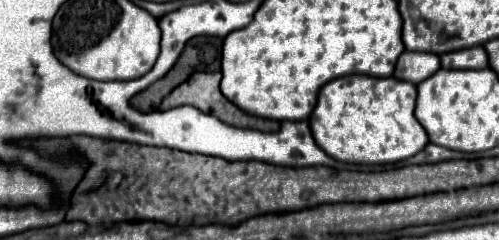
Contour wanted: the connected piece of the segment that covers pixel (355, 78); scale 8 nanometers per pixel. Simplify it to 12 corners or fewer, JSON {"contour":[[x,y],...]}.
{"contour":[[350,74],[310,116],[334,160],[394,164],[428,134],[416,86]]}

